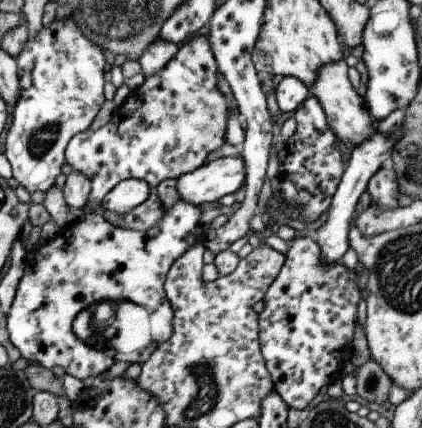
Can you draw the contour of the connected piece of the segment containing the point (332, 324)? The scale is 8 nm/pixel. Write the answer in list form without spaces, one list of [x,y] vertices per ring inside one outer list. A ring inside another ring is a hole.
[[[312,235],[294,238],[284,254],[282,268],[258,306],[258,333],[260,354],[270,374],[272,386],[287,408],[302,412],[321,389],[342,379],[342,364],[349,361],[352,332],[357,323],[356,312],[361,296],[361,284],[357,284],[355,278],[356,272],[344,268],[341,262],[332,266],[322,264],[318,244]]]

